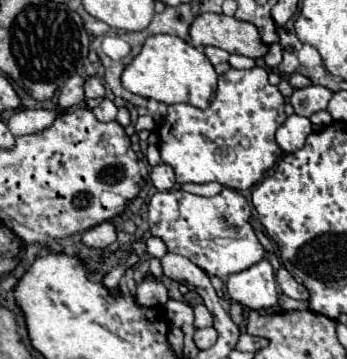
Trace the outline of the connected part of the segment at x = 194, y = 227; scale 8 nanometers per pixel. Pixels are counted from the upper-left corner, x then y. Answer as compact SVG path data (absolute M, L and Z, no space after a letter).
M224 187L214 197L198 197L186 191L162 191L154 193L148 203L150 233L160 237L170 253L178 253L194 261L208 275L228 279L228 275L240 273L264 257L254 227L250 223L252 207L234 189Z

